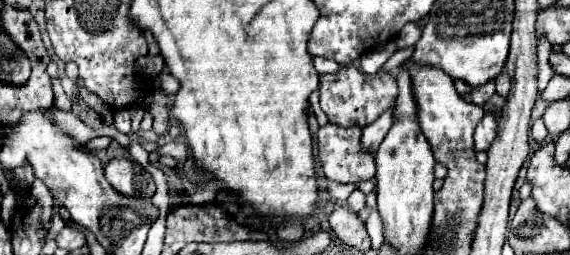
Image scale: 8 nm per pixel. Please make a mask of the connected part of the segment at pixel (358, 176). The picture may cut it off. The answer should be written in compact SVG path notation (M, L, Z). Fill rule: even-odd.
M326 124L318 130L318 158L328 180L358 184L374 178L374 158L360 152L362 128Z

